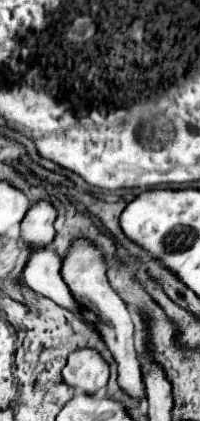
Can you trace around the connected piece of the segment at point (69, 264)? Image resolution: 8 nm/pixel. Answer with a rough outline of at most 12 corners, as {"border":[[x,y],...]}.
{"border":[[73,239],[61,277],[103,335],[121,389],[143,401],[133,315],[107,281],[105,251]]}

